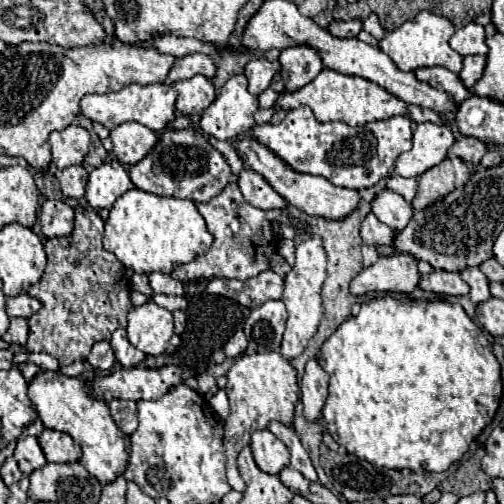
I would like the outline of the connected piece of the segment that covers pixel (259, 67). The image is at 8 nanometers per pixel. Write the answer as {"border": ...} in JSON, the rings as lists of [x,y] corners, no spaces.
{"border":[[[268,59],[248,61],[246,71],[244,71],[244,75],[248,77],[248,91],[252,91],[254,95],[262,93],[264,89],[270,87],[270,81],[278,71],[280,71],[278,61],[268,61]]]}

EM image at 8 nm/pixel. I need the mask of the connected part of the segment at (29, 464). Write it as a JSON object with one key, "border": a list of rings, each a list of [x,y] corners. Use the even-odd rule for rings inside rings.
{"border":[[[26,437],[24,441],[18,441],[16,451],[14,451],[14,459],[18,461],[18,467],[24,475],[30,475],[32,471],[40,469],[46,463],[46,457],[44,457],[36,437]]]}

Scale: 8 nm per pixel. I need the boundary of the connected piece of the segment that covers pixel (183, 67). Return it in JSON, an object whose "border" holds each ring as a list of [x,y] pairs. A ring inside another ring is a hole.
{"border":[[[204,53],[176,57],[176,61],[168,73],[168,79],[182,81],[182,79],[190,79],[192,75],[204,75],[204,77],[212,79],[216,75],[216,65],[214,65],[212,57],[204,55]]]}

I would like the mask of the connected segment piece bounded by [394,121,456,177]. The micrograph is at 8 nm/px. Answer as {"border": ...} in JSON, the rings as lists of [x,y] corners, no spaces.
{"border":[[[418,123],[414,129],[412,149],[396,159],[394,173],[400,177],[418,177],[426,169],[438,165],[454,145],[454,133],[448,123]]]}

